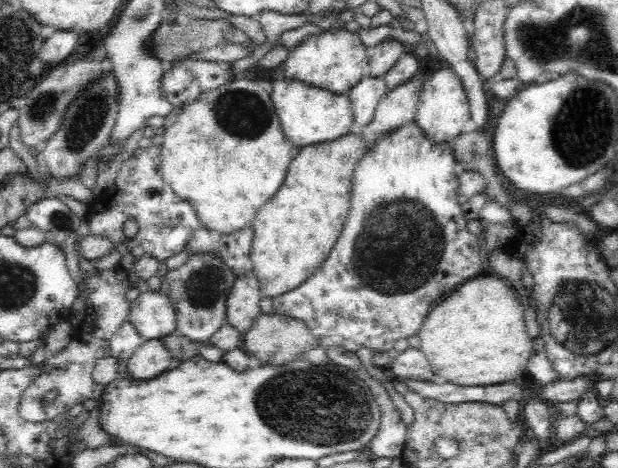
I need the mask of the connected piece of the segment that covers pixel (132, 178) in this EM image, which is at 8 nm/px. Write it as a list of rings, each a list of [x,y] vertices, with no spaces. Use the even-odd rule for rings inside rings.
[[[153,143],[150,147],[138,147],[123,162],[115,181],[107,188],[106,194],[100,193],[90,204],[91,211],[84,223],[87,236],[100,236],[110,239],[116,246],[124,244],[127,249],[140,247],[144,255],[158,263],[164,263],[185,250],[191,234],[202,226],[194,209],[174,194],[172,187],[161,175],[161,147]],[[126,218],[136,218],[140,224],[140,234],[134,241],[126,240],[120,226]]]

